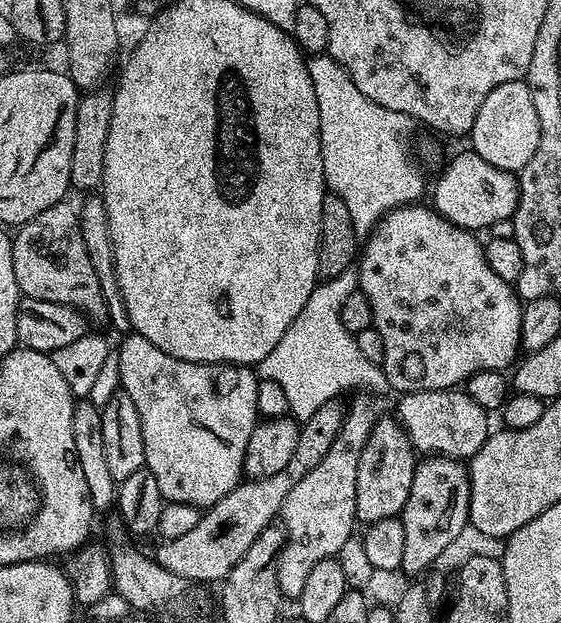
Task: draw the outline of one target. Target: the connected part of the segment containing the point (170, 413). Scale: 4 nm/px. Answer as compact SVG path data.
M131 332L123 339L119 346L119 382L122 393L133 400L137 408L137 416L141 416L141 436L145 440L145 463L146 473L153 483L154 489L164 500L170 502L180 502L200 508L209 508L214 502L220 502L230 490L234 490L244 477L243 461L245 460L245 448L253 436L257 423L260 421L258 412L257 396L260 379L256 371L249 366L228 366L226 364L204 364L201 362L182 362L180 358L173 358L158 350L149 340L145 340L140 334Z

